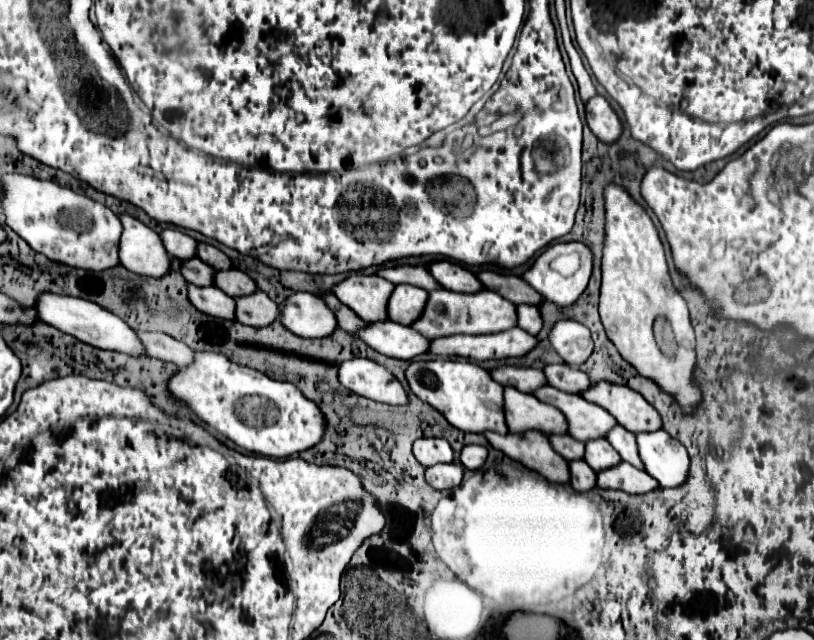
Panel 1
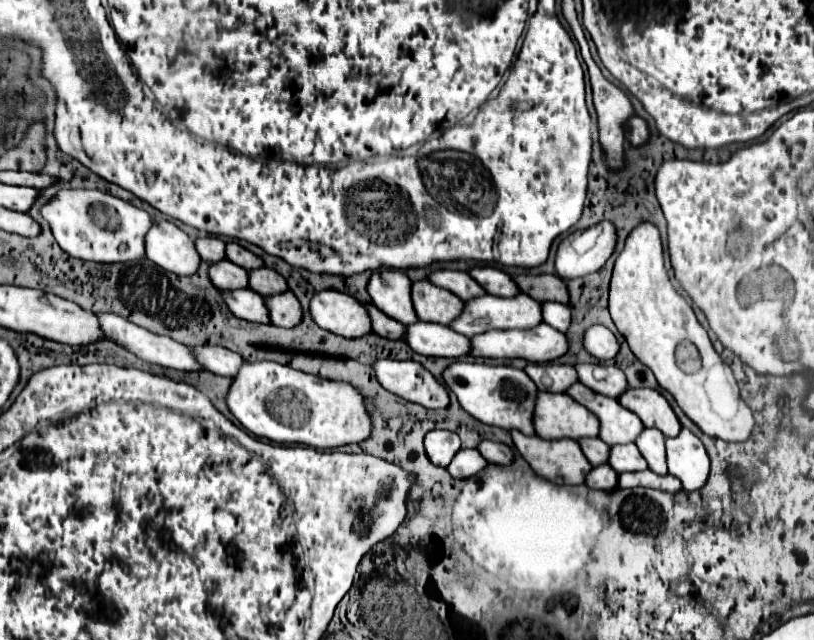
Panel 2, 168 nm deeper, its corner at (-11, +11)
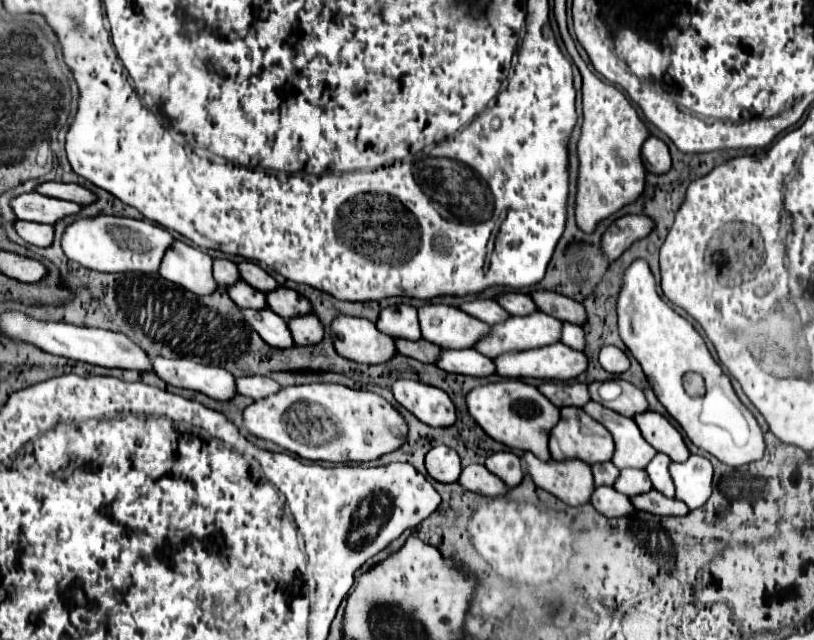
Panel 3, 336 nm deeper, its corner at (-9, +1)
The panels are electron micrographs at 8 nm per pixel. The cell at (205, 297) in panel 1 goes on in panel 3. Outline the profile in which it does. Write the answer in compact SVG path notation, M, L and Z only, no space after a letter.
M241 309L245 323L249 323L265 343L271 347L291 347L293 337L289 335L287 321L269 309Z

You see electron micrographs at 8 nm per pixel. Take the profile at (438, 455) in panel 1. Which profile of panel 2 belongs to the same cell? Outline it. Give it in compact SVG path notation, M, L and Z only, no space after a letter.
M429 431L425 435L425 453L437 467L447 467L459 449L461 441L451 431Z

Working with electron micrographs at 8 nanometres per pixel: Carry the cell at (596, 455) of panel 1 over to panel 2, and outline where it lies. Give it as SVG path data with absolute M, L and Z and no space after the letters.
M635 443L611 447L609 465L617 473L629 473L629 471L633 473L633 471L645 471L647 469L647 461L643 459L643 455L639 453L639 449L637 449Z

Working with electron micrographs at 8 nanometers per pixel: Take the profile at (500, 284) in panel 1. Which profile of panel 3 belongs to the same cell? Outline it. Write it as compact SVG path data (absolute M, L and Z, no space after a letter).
M533 291L531 299L535 301L539 311L545 311L547 315L553 315L559 321L569 321L575 325L583 325L585 321L585 309L581 303L555 293L555 291Z

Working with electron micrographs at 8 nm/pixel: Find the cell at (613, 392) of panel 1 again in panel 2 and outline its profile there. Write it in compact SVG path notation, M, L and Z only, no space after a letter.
M627 389L627 393L619 397L619 403L631 409L643 421L645 427L655 427L665 437L679 435L681 423L677 415L673 413L667 399L655 389Z

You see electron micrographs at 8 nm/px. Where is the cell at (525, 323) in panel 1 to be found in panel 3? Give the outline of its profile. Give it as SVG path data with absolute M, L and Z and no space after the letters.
M563 323L563 329L561 329L561 343L569 345L571 349L579 349L583 351L583 331L581 331L581 325L573 325L573 323Z

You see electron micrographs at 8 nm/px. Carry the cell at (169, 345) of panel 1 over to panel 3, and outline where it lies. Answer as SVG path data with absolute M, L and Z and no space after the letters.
M249 375L249 377L235 377L235 387L237 387L237 393L241 395L247 395L251 399L261 399L277 391L279 383L275 383L271 377Z

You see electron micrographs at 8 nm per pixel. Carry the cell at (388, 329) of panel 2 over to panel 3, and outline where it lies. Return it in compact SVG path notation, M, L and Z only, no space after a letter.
M395 339L395 349L397 353L405 355L405 357L413 357L421 363L433 363L433 359L437 359L437 351L441 351L441 347L419 339L419 341L409 341L409 339Z

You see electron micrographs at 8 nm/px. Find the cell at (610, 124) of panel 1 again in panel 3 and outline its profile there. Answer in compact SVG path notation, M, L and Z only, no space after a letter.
M653 135L647 137L647 141L643 143L641 159L643 159L643 165L647 171L653 171L653 173L669 171L669 163L671 163L669 149L661 139L657 139Z

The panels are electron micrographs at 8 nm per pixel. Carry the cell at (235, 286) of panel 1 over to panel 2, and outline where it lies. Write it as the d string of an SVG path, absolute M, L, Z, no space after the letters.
M261 267L255 271L249 271L249 287L257 291L263 297L271 297L277 293L285 293L289 289L287 281L273 269Z

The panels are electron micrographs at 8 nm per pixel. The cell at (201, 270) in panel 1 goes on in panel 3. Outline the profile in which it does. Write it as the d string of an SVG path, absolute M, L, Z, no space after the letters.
M237 281L231 287L227 287L229 297L237 303L237 307L251 307L251 309L265 309L265 293L253 289L245 281Z

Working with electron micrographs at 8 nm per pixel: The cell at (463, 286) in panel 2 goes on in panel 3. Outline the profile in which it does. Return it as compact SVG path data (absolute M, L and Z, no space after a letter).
M473 299L473 301L465 301L461 303L461 309L465 313L473 313L477 319L489 323L497 323L501 319L507 319L509 313L493 299Z

